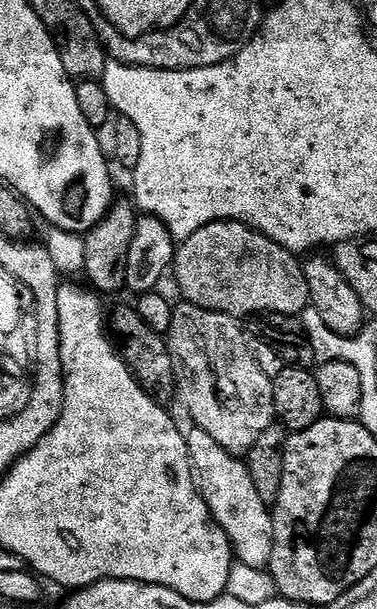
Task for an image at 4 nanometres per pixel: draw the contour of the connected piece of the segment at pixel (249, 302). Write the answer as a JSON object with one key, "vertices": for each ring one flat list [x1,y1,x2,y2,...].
{"vertices":[[218,219,195,231,187,240,176,246,171,262,171,277,177,280,181,293,190,305,225,313,229,317,244,319,252,313,264,315,278,313,297,317,310,306,308,279,305,278,302,262,294,254,275,243,264,233,250,229,242,221]]}

